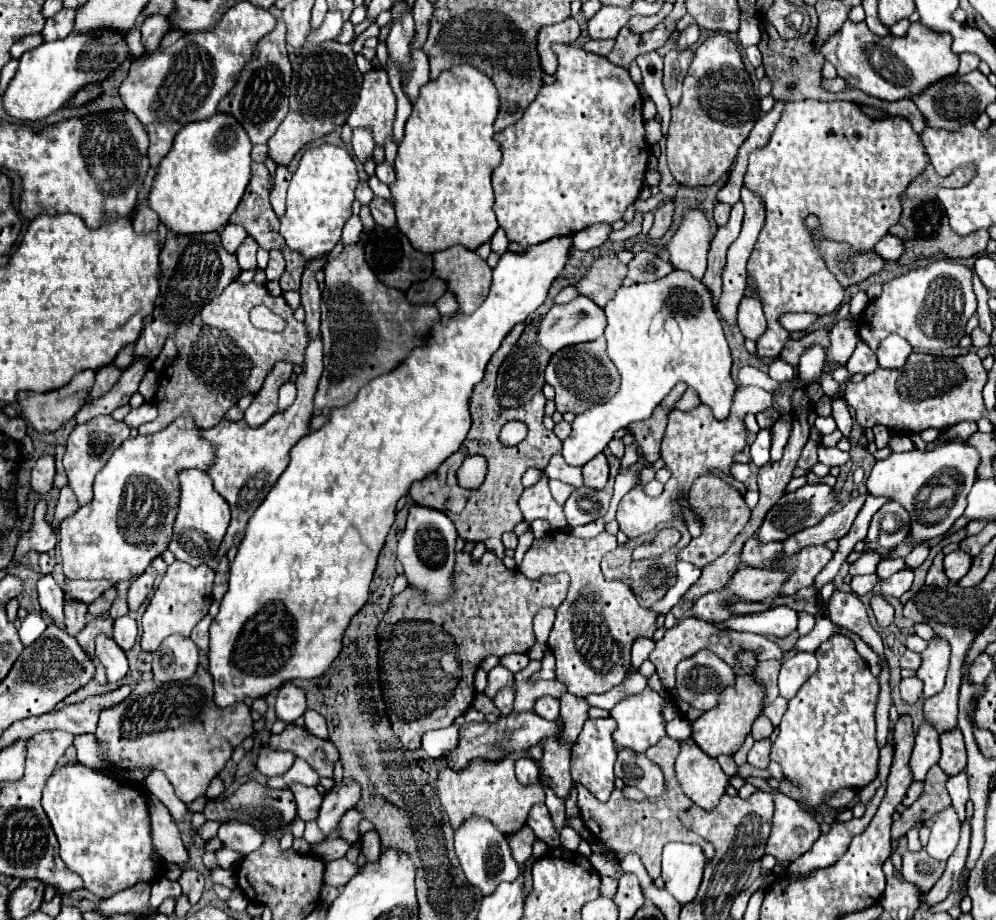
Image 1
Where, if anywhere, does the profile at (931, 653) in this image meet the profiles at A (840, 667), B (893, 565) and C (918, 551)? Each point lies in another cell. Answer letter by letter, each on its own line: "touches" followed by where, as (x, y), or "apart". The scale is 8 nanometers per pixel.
A: apart
B: apart
C: apart

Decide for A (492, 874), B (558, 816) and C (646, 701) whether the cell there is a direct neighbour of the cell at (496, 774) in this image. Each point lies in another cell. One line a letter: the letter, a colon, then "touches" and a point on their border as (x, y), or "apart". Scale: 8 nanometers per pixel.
A: touches (487, 819)
B: touches (545, 794)
C: apart

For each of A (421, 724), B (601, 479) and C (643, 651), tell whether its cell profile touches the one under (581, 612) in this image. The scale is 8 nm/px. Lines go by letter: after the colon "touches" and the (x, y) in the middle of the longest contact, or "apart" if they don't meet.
A: touches (549, 573)
B: apart
C: touches (631, 648)

